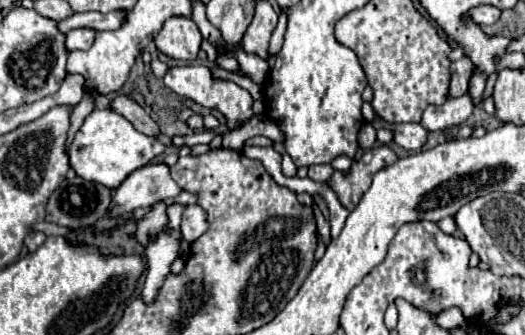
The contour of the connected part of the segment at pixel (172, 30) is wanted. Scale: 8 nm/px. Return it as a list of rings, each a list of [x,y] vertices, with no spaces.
[[[189,17],[167,19],[159,35],[155,37],[155,47],[171,59],[193,61],[199,53],[199,45],[201,33]]]

